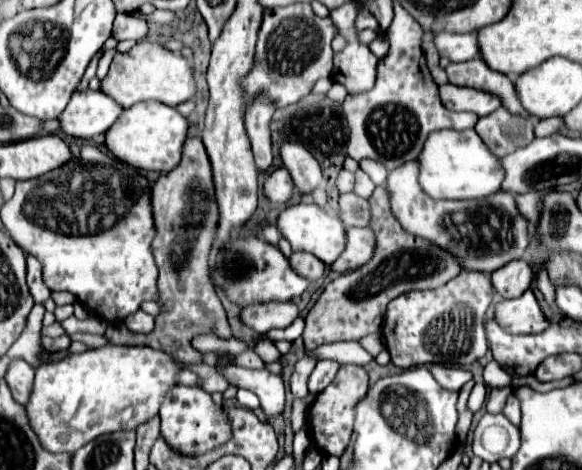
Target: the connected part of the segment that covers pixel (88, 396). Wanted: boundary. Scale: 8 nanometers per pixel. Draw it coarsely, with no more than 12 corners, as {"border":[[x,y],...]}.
{"border":[[106,345],[36,369],[24,405],[50,453],[136,429],[180,367]]}

